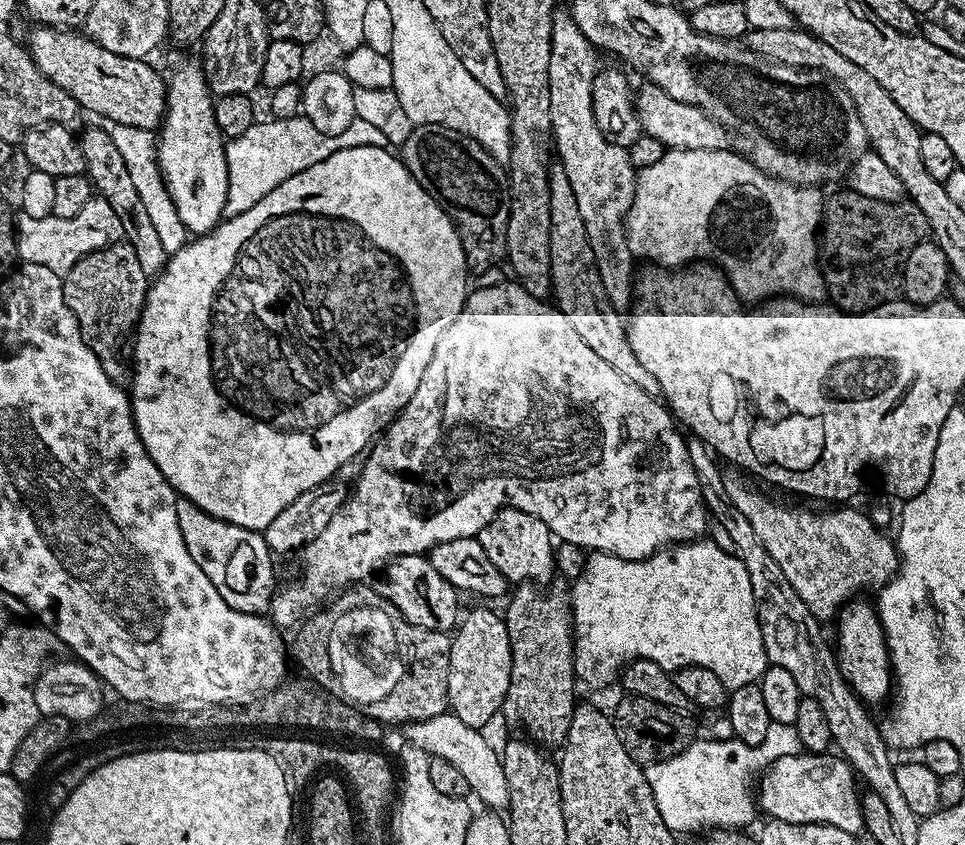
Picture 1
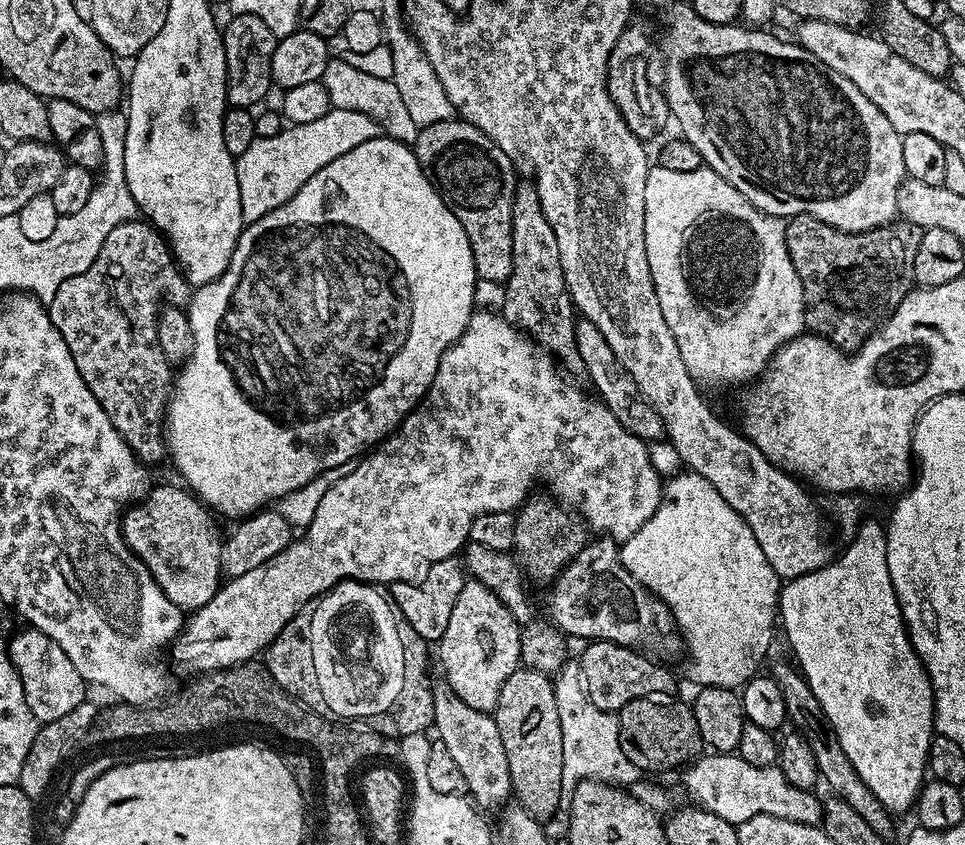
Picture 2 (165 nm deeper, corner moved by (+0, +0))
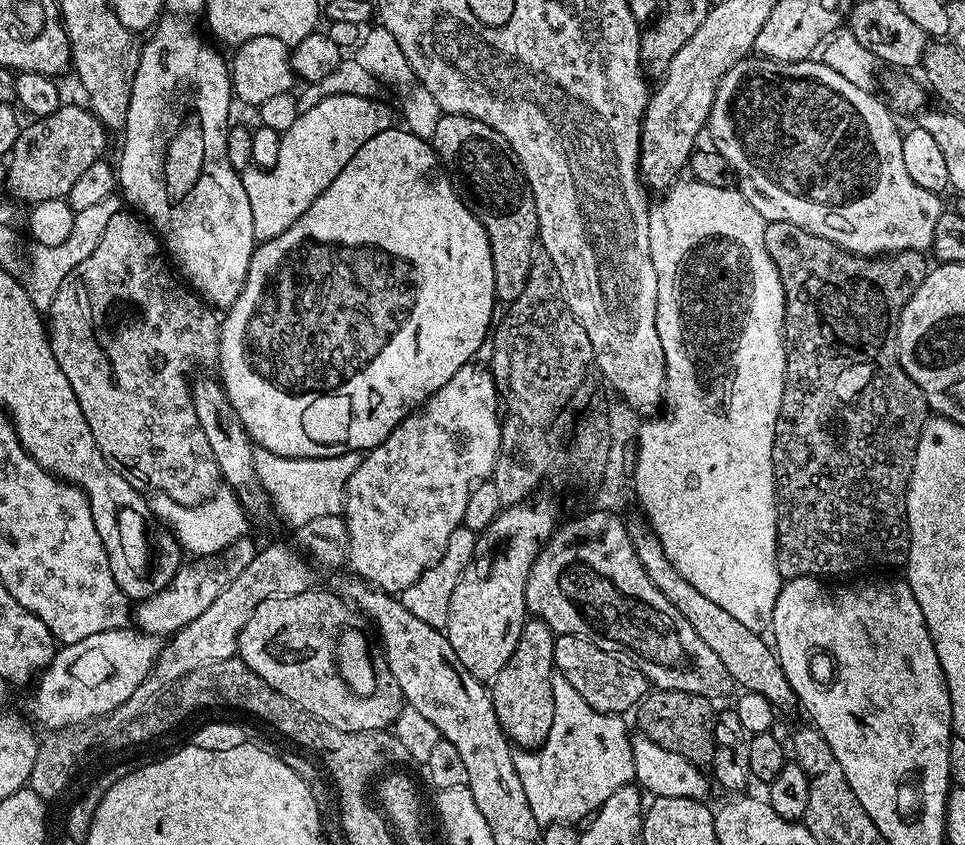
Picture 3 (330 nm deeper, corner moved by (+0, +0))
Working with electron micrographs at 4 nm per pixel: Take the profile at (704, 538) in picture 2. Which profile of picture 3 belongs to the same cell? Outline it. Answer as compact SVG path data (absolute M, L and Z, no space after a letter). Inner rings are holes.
M691 178L684 179L681 179L679 182L673 184L671 188L667 189L661 195L664 197L657 204L655 201L650 208L650 258L654 258L654 274L658 274L658 314L656 315L656 325L658 326L658 338L662 338L662 354L664 355L664 404L666 407L663 409L663 412L665 411L664 416L656 414L641 423L638 443L634 448L634 464L636 460L636 470L634 466L634 496L636 500L637 498L640 499L640 504L644 507L642 509L643 515L661 542L662 549L666 552L666 557L677 568L682 578L686 578L690 582L690 585L694 586L699 593L704 594L706 598L710 598L710 602L722 606L722 610L726 610L730 614L730 618L738 618L738 622L742 622L742 626L750 626L750 630L763 633L772 627L774 602L778 602L778 594L780 593L780 585L782 583L780 570L776 565L776 471L774 470L774 462L772 461L776 423L780 417L782 390L784 389L784 379L786 378L784 291L782 290L782 278L778 274L778 266L774 266L774 262L766 250L766 242L764 241L764 226L766 222L762 218L762 214L758 214L758 210L754 210L754 206L750 206L750 202L746 202L746 198L741 194L739 187L723 188L722 186L703 184Z

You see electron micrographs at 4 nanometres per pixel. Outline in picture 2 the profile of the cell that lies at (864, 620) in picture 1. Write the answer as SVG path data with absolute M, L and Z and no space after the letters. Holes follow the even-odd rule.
M865 519L852 539L856 540L849 542L848 549L841 556L839 553L826 566L822 566L810 574L802 574L798 578L789 580L781 587L778 620L782 628L784 624L784 636L788 639L793 654L796 655L795 663L806 678L810 690L814 690L818 702L822 702L824 717L828 719L830 726L838 734L838 742L842 742L842 750L846 750L846 758L850 758L850 762L854 762L854 770L858 770L858 776L866 782L866 786L870 786L870 790L874 790L874 794L882 802L882 806L886 806L888 811L893 814L899 814L899 812L906 811L907 808L909 811L916 804L920 790L926 783L928 755L932 749L932 737L936 727L936 699L928 672L908 636L902 606L898 602L898 594L894 590L894 582L890 578L890 566L886 566L888 538L885 525L883 523L875 524L874 521Z

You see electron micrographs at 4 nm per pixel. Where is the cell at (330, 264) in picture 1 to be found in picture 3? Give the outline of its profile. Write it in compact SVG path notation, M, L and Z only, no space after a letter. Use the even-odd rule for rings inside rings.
M393 126L387 128L382 134L374 134L374 138L370 138L370 142L366 142L366 146L362 146L358 150L358 154L354 154L354 158L350 158L350 162L346 162L346 166L342 166L342 174L338 174L338 178L334 178L334 182L330 182L328 189L322 194L318 194L318 198L314 198L314 206L310 206L310 210L306 210L306 214L302 214L302 218L298 218L298 222L294 222L294 226L290 226L290 230L282 230L282 234L278 234L278 238L270 238L257 243L250 258L250 270L245 285L242 286L241 293L238 294L234 304L227 308L225 316L228 317L223 317L220 325L220 359L218 361L220 373L218 373L218 379L224 385L224 393L228 396L228 401L231 402L242 426L248 431L248 436L256 448L265 448L286 458L330 458L331 456L341 456L347 452L364 454L377 448L411 412L415 412L438 390L442 390L442 386L446 386L446 382L450 382L450 378L454 378L454 374L458 374L458 370L462 370L462 366L473 363L475 356L472 355L483 344L485 347L486 341L489 339L490 329L494 324L492 311L495 308L498 308L498 301L494 294L494 258L490 258L490 242L482 222L478 222L476 215L461 200L452 180L448 177L444 167L440 165L440 160L436 157L431 143L418 138L403 126Z

